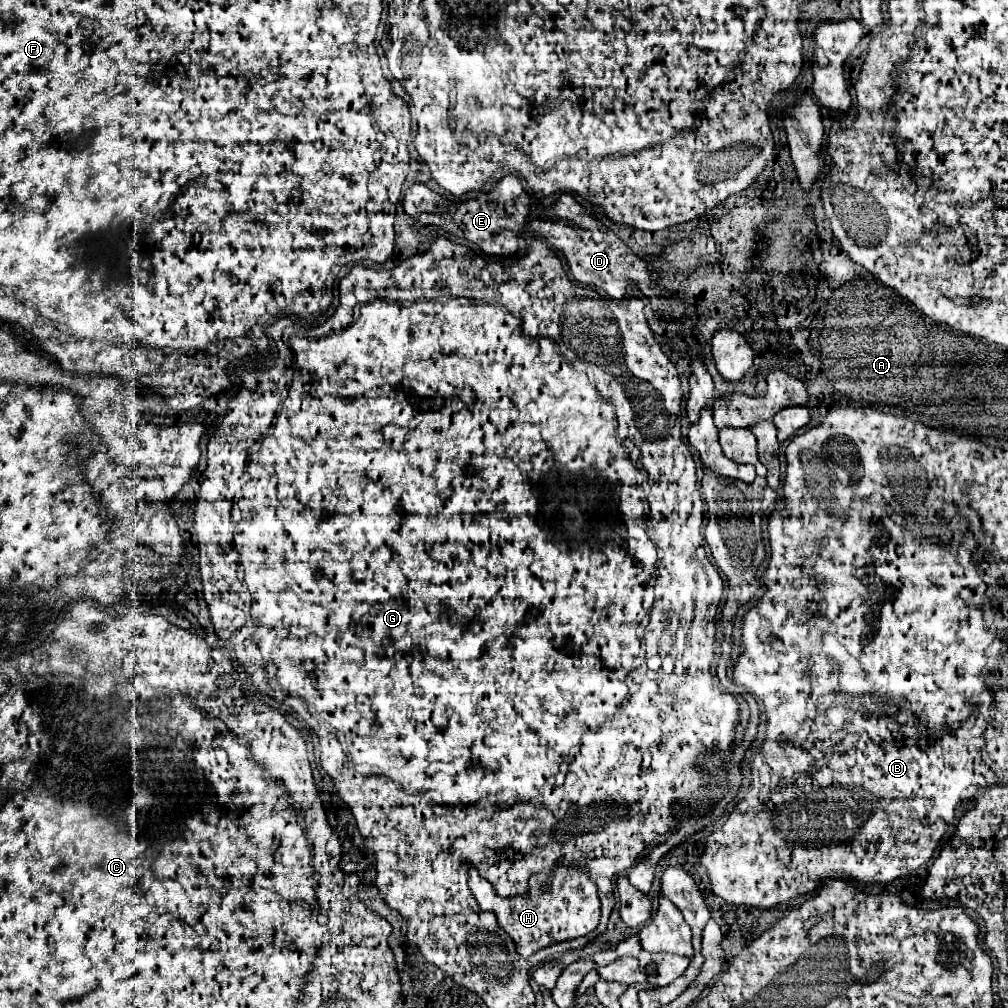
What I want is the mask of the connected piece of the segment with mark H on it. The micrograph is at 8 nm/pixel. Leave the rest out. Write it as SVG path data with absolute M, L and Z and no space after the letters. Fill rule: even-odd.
M560 865L546 875L534 875L530 879L528 897L498 897L492 885L482 879L474 867L470 867L470 885L474 887L474 897L478 899L480 909L490 909L496 913L500 927L514 939L522 957L530 957L534 951L558 941L584 937L594 931L600 921L600 899L596 885L588 877L588 869L582 867Z

